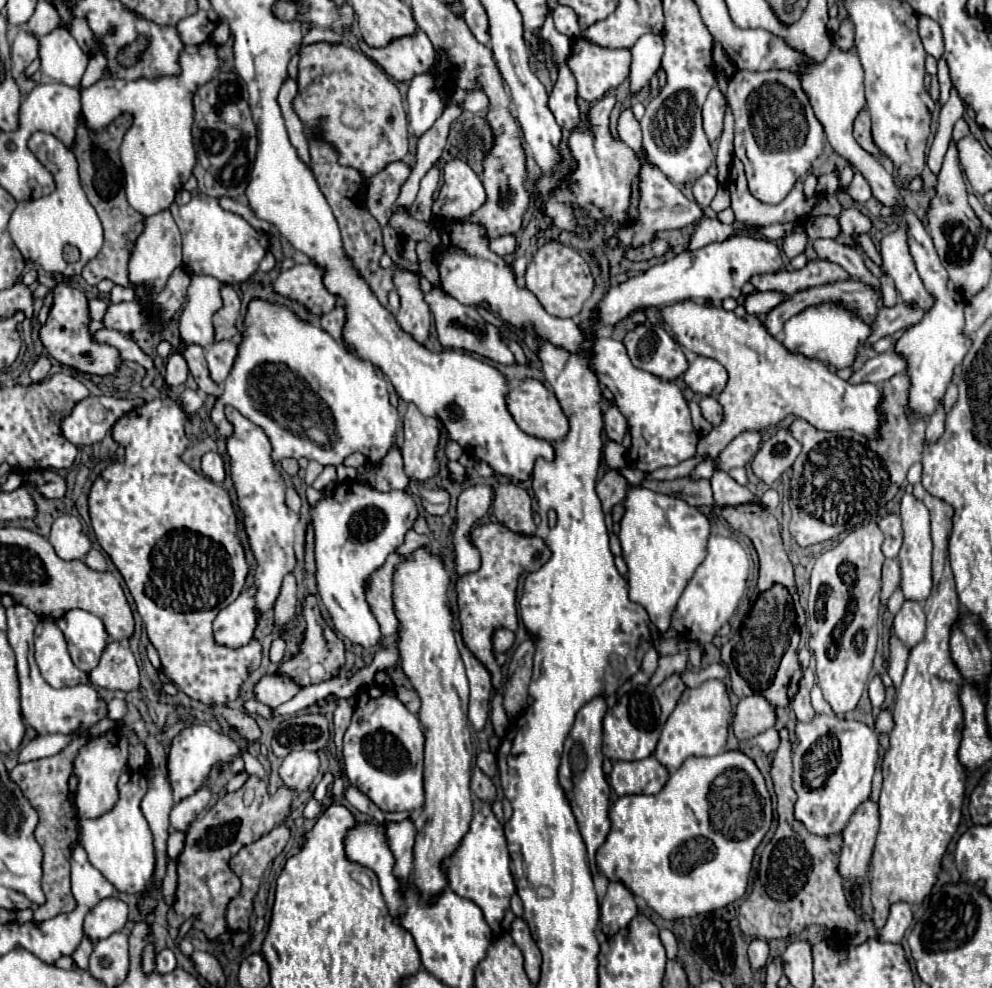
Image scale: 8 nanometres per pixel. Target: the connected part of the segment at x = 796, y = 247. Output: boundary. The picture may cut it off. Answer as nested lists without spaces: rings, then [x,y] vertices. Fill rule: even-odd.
[[[793,231],[783,237],[783,253],[793,259],[799,253],[803,253],[807,247],[807,233],[805,231]]]

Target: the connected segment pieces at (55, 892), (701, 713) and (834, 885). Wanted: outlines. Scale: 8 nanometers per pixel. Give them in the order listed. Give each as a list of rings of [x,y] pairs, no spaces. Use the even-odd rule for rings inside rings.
[[[75,737],[67,749],[63,749],[59,755],[47,757],[47,759],[37,759],[37,761],[29,761],[29,763],[19,763],[15,765],[15,769],[9,773],[11,779],[23,789],[23,795],[27,795],[27,799],[31,801],[31,805],[39,811],[39,825],[35,829],[35,837],[37,843],[43,847],[43,893],[47,897],[47,903],[35,909],[35,919],[33,921],[45,921],[45,919],[53,919],[61,913],[69,913],[75,909],[75,899],[71,895],[71,883],[69,883],[69,859],[71,859],[71,851],[77,845],[77,813],[75,807],[71,805],[71,801],[67,799],[69,795],[69,777],[73,773],[73,759],[75,759],[75,751],[87,741],[87,737]]]
[[[707,681],[697,689],[685,689],[675,711],[669,715],[657,749],[655,759],[667,769],[679,769],[687,757],[713,757],[725,749],[731,719],[731,705],[723,681]]]
[[[779,743],[771,767],[779,825],[761,853],[761,865],[757,869],[753,889],[739,907],[741,931],[759,939],[787,939],[797,935],[807,925],[823,925],[851,937],[857,929],[857,913],[847,905],[841,877],[839,873],[835,875],[835,857],[839,861],[841,839],[811,835],[801,823],[795,823],[793,805],[797,795],[791,787],[791,771],[791,745]]]

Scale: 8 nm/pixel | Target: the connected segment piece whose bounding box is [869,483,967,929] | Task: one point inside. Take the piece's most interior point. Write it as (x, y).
(923, 782)

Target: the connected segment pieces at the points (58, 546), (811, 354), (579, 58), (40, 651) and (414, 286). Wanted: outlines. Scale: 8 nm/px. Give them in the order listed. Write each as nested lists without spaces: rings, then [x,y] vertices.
[[[61,515],[53,521],[49,543],[55,547],[55,553],[65,561],[85,559],[87,551],[91,549],[91,541],[83,533],[83,525],[73,515]]]
[[[823,303],[817,307],[807,307],[799,315],[791,317],[785,323],[785,339],[783,345],[791,353],[799,353],[807,359],[819,359],[823,363],[835,365],[837,369],[851,367],[857,355],[857,347],[871,333],[871,327],[863,321],[861,315],[849,313],[835,303]]]
[[[575,39],[571,57],[567,59],[577,82],[577,95],[587,102],[600,100],[607,91],[619,87],[629,77],[631,53],[629,49],[603,49],[587,43],[587,39]]]
[[[41,619],[35,629],[35,661],[43,679],[55,687],[73,687],[87,683],[87,673],[77,669],[69,657],[63,631],[53,619]]]
[[[395,269],[395,287],[401,297],[401,309],[397,313],[397,323],[417,343],[425,345],[429,339],[431,311],[427,303],[423,301],[423,291],[419,289],[419,277],[409,271]]]

